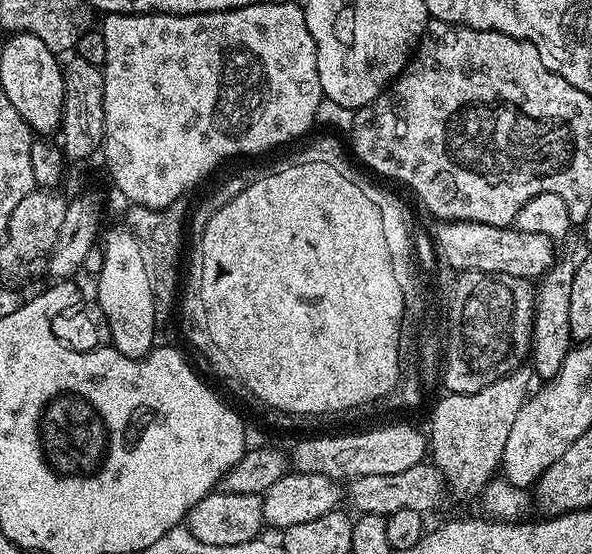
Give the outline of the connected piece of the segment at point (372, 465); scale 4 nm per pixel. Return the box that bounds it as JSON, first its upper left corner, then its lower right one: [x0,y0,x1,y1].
[289,422,429,480]

